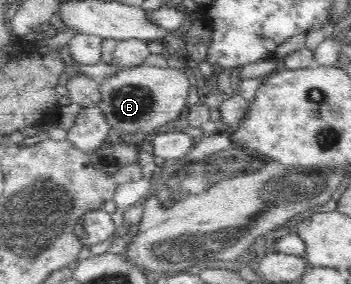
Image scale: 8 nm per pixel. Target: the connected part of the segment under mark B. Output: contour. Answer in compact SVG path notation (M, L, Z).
M142 64L106 77L99 82L99 90L99 106L111 129L120 131L128 139L134 138L135 131L142 131L150 139L156 133L162 132L166 123L185 115L190 82L182 69Z

